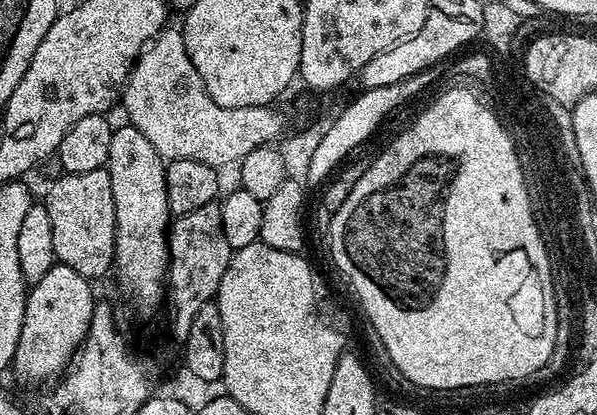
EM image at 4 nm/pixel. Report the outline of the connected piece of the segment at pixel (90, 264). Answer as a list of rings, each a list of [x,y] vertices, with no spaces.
[[[92,169],[92,173],[59,176],[44,196],[48,218],[52,220],[54,258],[91,281],[109,276],[114,265],[116,241],[116,205],[112,201],[109,170]]]

